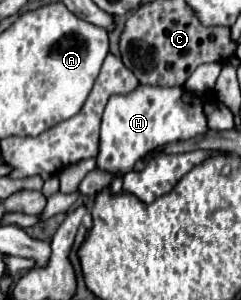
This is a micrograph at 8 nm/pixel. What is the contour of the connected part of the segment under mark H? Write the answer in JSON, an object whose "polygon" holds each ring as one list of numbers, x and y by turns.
{"polygon":[[137,85,127,95,109,97,101,119,97,167,113,175,111,191,119,193,123,189,123,177,133,169,135,161,145,157,149,151,207,133,209,125,207,115,203,111,205,101,207,97,187,91,183,85,179,87]]}

